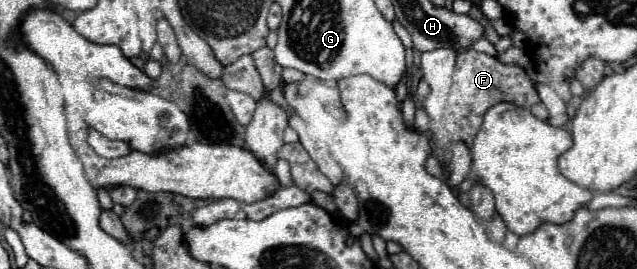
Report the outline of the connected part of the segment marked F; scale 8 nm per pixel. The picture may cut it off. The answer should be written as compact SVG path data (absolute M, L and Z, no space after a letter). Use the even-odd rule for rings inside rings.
M462 50L456 60L454 82L444 110L444 126L450 138L454 142L464 142L466 146L472 146L472 140L478 134L486 110L498 102L510 102L520 108L528 108L540 120L548 118L548 110L538 96L536 84L528 78L528 74L520 66L502 64L498 58L492 58L476 50Z

